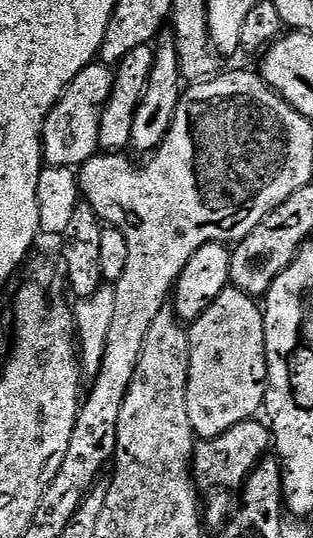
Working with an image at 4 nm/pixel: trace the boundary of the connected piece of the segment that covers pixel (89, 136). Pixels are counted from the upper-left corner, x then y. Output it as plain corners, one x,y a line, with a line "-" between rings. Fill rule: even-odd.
92,62
71,82
54,110
48,114
40,135
40,152
49,167
75,171
88,160
93,160
101,149
97,130
100,109
108,102
114,89
111,69
100,62
-
98,63
98,64
96,64
-
110,70
110,72
109,72

